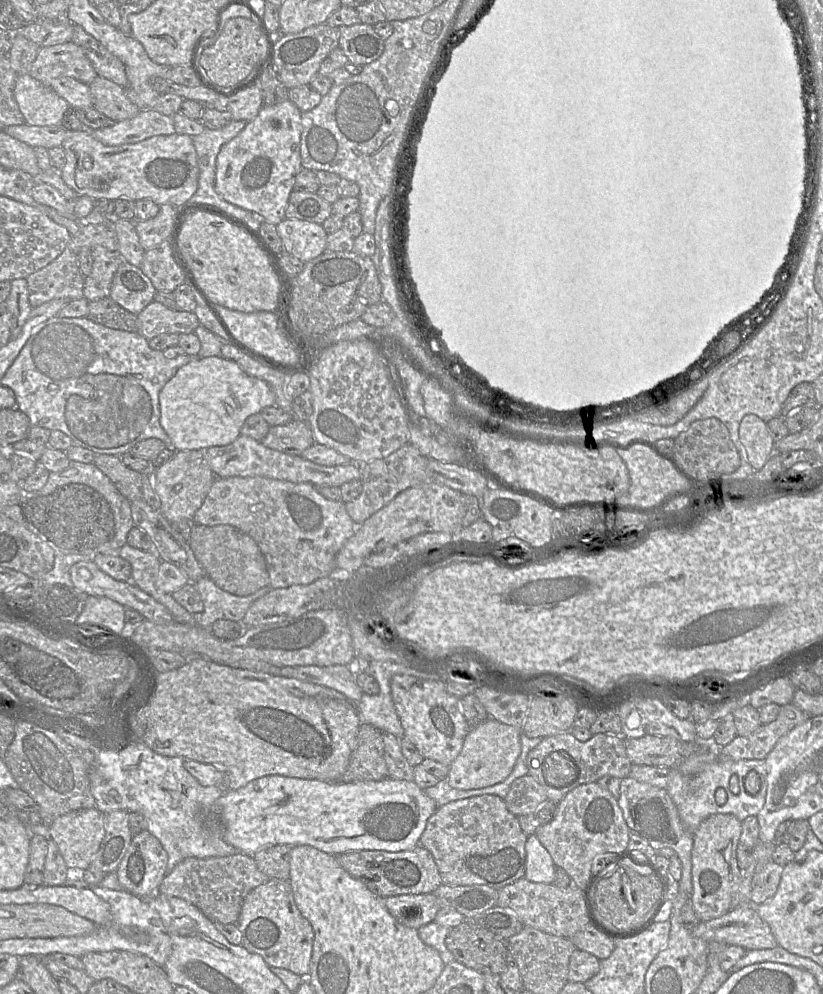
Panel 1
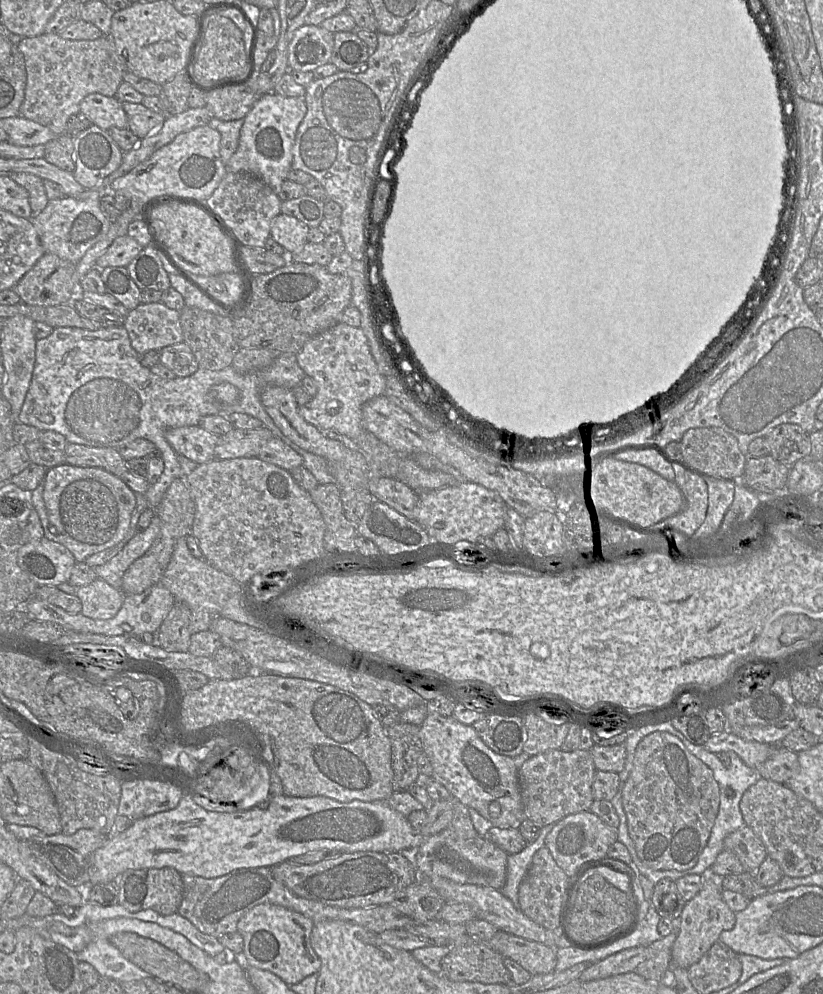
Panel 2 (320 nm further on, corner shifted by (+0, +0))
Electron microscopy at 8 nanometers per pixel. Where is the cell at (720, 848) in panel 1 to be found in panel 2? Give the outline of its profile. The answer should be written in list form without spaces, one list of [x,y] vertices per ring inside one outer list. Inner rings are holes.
[[[712,872],[699,875],[703,875],[701,889],[691,900],[686,902],[682,910],[680,930],[671,950],[671,962],[686,969],[697,962],[719,940],[720,934],[732,929],[736,922],[736,913],[722,898],[721,878],[723,877]]]

